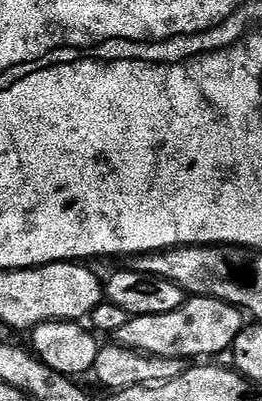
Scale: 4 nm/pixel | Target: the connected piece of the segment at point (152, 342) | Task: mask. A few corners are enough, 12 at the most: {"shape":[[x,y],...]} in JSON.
{"shape":[[212,297],[131,317],[113,334],[165,359],[215,359],[245,314]]}

